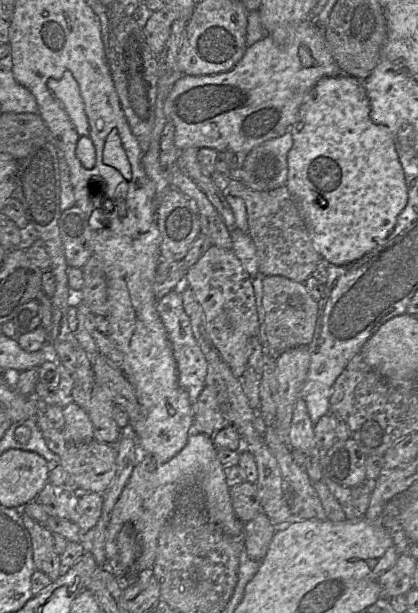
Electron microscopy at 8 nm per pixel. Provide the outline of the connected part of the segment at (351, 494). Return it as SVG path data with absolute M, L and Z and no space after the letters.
M326 475L323 481L341 504L347 519L359 519L365 516L375 487L375 480L367 479L354 487L340 485Z

